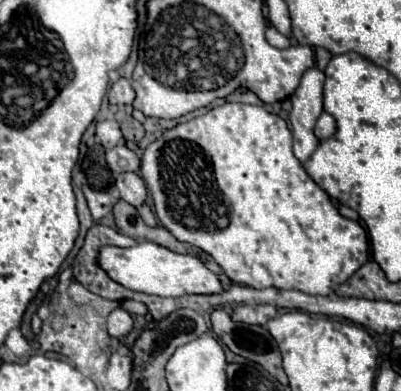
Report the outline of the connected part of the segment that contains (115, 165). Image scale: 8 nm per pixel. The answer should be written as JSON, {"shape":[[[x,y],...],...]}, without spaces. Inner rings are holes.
{"shape":[[[123,143],[107,151],[107,165],[113,173],[123,173],[123,171],[139,171],[139,157],[125,147]]]}

